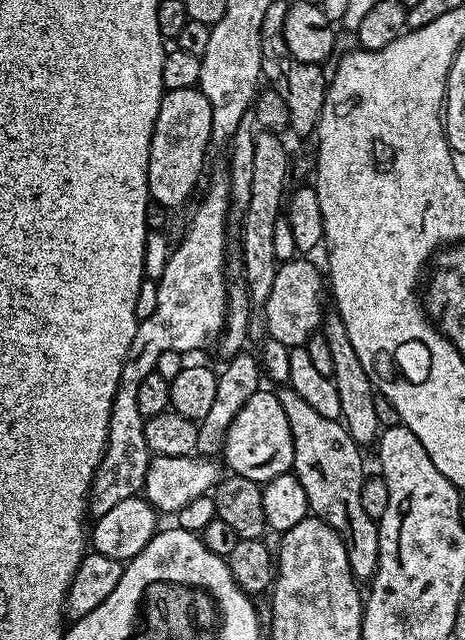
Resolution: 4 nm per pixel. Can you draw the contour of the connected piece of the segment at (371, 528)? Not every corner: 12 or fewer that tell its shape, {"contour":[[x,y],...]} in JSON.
{"contour":[[289,384],[291,473],[342,538],[354,577],[379,564],[359,497],[362,447]]}

